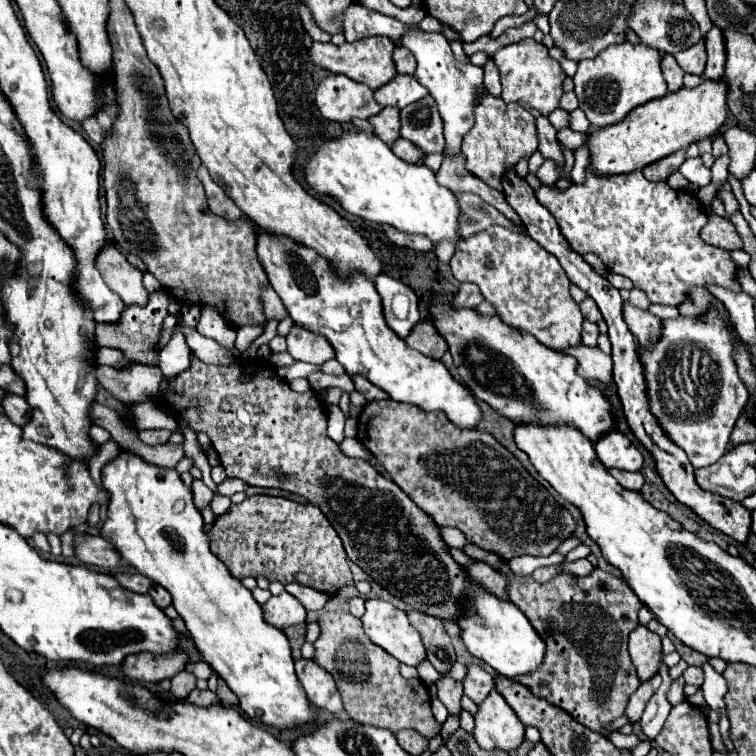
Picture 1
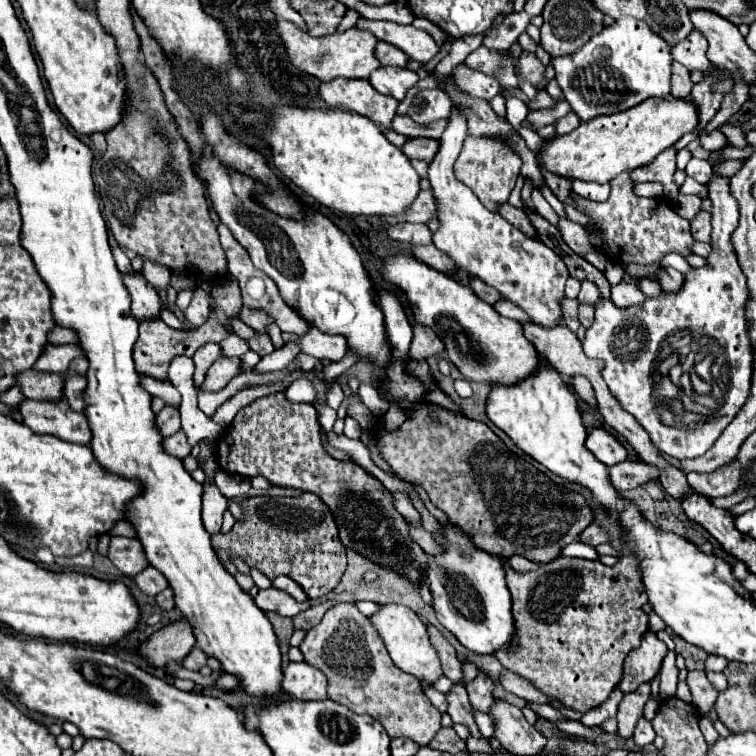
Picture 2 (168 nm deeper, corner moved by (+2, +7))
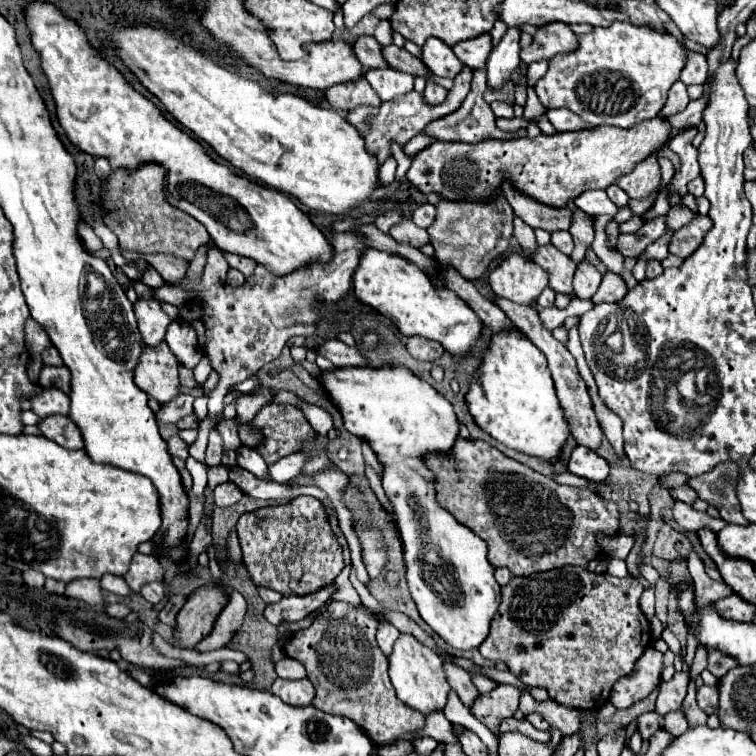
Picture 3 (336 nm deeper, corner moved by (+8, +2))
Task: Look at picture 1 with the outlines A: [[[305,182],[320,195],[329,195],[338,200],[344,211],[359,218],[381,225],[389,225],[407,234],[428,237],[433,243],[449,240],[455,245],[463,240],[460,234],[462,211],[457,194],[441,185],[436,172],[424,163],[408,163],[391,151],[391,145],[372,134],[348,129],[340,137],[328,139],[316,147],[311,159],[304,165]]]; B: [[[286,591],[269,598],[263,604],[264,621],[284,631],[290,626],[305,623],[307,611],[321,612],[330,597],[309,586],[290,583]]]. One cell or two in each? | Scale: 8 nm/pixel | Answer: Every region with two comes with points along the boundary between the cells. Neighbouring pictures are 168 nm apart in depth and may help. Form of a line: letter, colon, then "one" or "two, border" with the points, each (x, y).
A: one
B: two, border (286, 591), (293, 595), (307, 610)

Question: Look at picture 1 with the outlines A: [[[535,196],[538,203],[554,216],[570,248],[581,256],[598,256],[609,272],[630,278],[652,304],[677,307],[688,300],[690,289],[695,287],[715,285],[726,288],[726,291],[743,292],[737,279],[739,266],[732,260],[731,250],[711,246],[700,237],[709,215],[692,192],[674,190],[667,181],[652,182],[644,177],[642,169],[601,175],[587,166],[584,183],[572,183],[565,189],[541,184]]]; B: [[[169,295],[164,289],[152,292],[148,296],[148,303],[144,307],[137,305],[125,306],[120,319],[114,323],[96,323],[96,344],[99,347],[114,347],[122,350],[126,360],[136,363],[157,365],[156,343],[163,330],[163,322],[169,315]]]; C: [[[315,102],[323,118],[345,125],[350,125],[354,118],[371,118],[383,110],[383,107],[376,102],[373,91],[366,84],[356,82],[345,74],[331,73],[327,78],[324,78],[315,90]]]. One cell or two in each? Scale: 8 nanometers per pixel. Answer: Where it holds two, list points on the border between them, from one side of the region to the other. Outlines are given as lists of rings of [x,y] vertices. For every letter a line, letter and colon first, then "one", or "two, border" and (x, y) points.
A: one
B: one
C: one

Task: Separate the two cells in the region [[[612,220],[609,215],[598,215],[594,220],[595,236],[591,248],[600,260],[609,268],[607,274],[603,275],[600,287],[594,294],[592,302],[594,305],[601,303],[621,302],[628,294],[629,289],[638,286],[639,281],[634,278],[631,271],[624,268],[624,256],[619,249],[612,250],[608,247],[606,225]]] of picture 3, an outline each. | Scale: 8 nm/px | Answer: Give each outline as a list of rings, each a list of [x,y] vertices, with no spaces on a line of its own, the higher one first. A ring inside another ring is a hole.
[[[598,215],[594,220],[594,229],[595,236],[594,241],[592,241],[591,248],[594,249],[594,252],[600,260],[609,268],[609,271],[613,271],[613,273],[621,276],[623,280],[626,281],[629,289],[634,289],[638,286],[639,281],[634,278],[634,275],[631,274],[631,271],[624,268],[624,256],[620,254],[619,249],[612,250],[608,247],[606,225],[608,222],[612,220],[609,215]]]
[[[608,271],[607,274],[603,275],[600,287],[591,301],[594,302],[594,305],[604,302],[621,302],[628,291],[629,286],[627,286],[626,281],[613,271]]]

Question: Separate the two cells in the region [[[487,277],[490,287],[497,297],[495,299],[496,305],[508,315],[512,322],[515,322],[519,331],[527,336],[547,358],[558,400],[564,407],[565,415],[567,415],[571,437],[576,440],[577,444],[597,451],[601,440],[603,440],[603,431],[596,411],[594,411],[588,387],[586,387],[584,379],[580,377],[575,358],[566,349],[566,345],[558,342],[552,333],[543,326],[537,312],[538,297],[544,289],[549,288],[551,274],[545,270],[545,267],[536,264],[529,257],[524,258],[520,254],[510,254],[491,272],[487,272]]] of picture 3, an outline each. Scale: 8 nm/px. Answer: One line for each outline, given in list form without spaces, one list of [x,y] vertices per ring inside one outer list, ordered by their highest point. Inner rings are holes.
[[[520,254],[506,256],[496,268],[487,272],[488,282],[496,297],[511,300],[516,305],[536,306],[538,297],[544,289],[549,288],[551,274],[542,265],[536,264],[529,257],[524,258]]]
[[[497,297],[495,303],[508,315],[508,318],[512,322],[515,322],[519,331],[527,336],[544,353],[545,358],[547,358],[548,368],[552,373],[552,379],[554,379],[558,400],[564,407],[565,415],[567,415],[571,437],[576,440],[577,444],[597,451],[597,448],[600,447],[601,440],[603,440],[603,431],[601,430],[601,424],[599,424],[596,411],[594,411],[588,387],[586,387],[584,379],[580,377],[575,358],[566,349],[566,345],[558,342],[552,336],[552,333],[543,326],[540,322],[540,317],[537,312],[538,308],[536,306],[516,305],[511,300],[502,297]]]

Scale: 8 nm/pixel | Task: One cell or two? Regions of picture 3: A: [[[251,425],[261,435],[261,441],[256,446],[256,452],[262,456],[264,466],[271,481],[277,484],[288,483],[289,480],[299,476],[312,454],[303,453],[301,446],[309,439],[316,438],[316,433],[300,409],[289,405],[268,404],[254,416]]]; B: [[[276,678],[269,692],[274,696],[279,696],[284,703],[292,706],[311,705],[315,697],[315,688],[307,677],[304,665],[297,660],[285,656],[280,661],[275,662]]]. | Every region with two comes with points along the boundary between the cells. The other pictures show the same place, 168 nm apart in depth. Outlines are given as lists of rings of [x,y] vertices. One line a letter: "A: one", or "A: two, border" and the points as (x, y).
A: two, border (300, 451), (284, 455), (275, 462), (265, 466)
B: two, border (279, 677), (291, 679), (302, 676), (306, 677)

